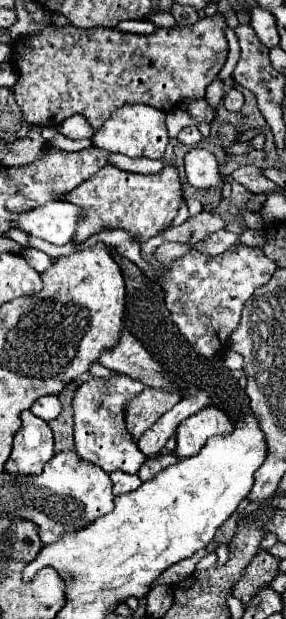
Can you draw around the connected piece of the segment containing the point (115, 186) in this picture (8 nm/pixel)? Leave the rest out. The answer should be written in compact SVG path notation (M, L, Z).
M107 164L89 180L81 182L77 188L63 196L65 202L71 202L83 210L83 216L77 222L77 232L73 236L75 244L83 244L87 238L103 230L125 230L139 244L143 244L149 238L161 234L173 222L183 200L181 182L175 166L165 166L163 172L155 176L143 176L123 172Z

